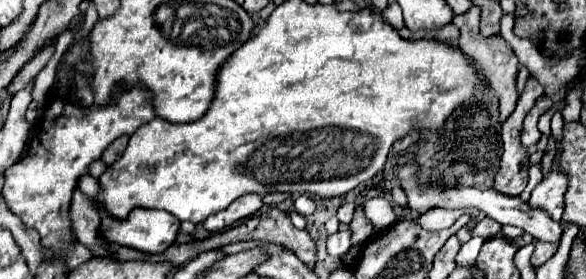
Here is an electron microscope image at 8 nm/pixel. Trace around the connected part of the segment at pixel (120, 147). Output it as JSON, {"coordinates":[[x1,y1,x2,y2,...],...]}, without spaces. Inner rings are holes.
{"coordinates":[[123,136,123,138,117,138,115,142,111,142,111,146,107,146,107,150,103,152,101,160,103,160,107,166,109,166,111,162,115,162,115,160,123,154,123,150,125,150,127,142,129,142,129,136]]}

